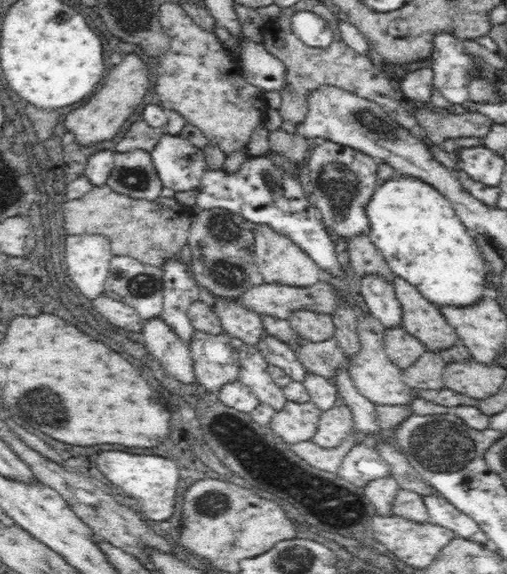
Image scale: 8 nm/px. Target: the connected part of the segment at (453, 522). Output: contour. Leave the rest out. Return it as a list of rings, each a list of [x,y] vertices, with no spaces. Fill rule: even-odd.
[[[425,493],[422,498],[428,511],[429,521],[455,532],[456,537],[483,545],[487,543],[487,536],[479,528],[479,524],[465,512],[455,508],[443,496]]]

